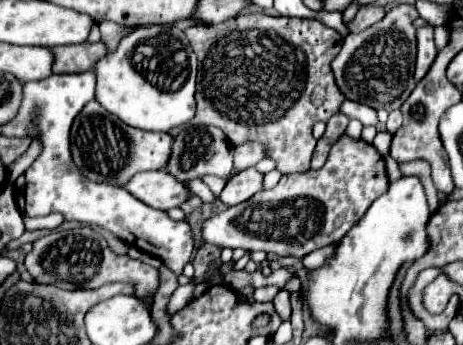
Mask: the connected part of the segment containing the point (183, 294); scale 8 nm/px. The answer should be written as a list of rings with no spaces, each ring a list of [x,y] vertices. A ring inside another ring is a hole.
[[[190,281],[188,285],[180,285],[180,287],[172,293],[172,297],[170,297],[170,313],[180,311],[180,309],[182,309],[190,299],[192,299],[194,287],[196,287],[196,283]]]

